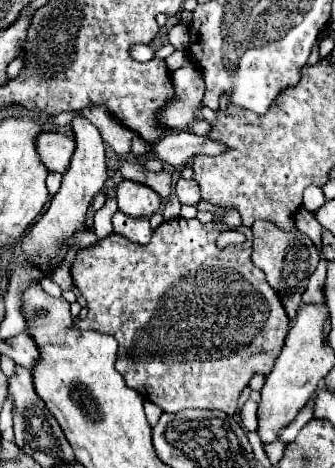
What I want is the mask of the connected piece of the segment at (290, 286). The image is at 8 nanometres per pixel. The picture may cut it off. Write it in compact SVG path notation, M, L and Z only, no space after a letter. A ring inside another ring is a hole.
M255 221L253 231L253 263L265 273L267 283L279 293L287 315L293 319L301 307L301 295L307 289L307 281L317 269L319 251L313 241L301 231L283 231L271 221Z

